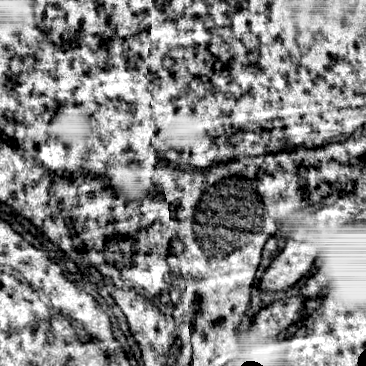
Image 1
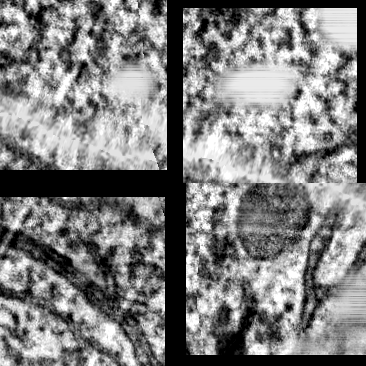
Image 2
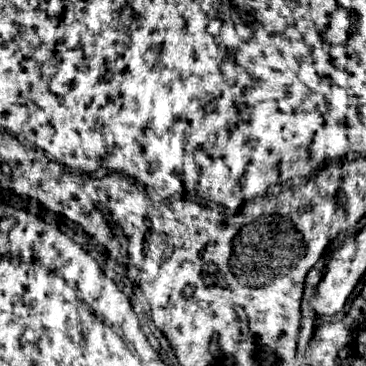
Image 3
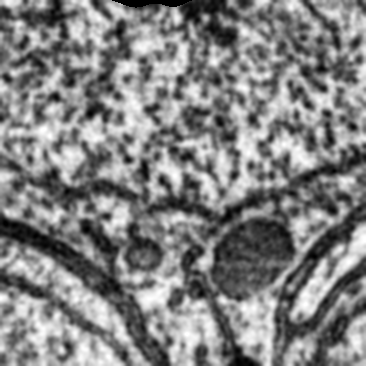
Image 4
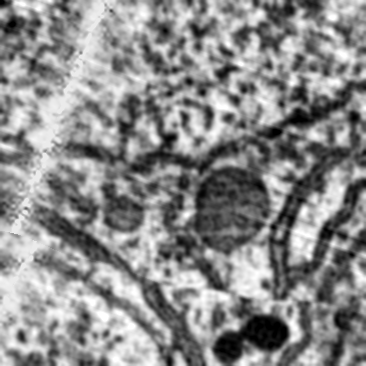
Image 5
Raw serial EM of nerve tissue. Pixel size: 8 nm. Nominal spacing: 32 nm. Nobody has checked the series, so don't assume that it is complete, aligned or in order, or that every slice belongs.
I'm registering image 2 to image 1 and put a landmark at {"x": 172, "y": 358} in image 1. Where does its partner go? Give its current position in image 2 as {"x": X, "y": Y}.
{"x": 218, "y": 322}

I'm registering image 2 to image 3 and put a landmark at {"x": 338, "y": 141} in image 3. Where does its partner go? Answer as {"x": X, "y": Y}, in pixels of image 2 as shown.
{"x": 305, "y": 139}

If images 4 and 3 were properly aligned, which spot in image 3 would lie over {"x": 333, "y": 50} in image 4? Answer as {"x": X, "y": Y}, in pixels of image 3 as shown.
{"x": 356, "y": 39}

